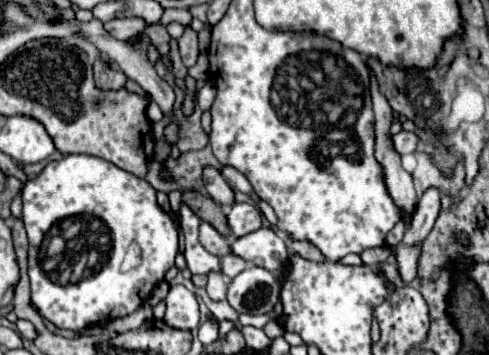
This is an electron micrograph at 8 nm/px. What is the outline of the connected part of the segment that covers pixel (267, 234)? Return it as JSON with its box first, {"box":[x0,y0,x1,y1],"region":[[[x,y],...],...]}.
{"box":[232,227,288,271],"region":[[[260,227],[244,237],[238,237],[232,243],[232,253],[268,271],[282,269],[288,261],[284,239],[268,227]]]}

